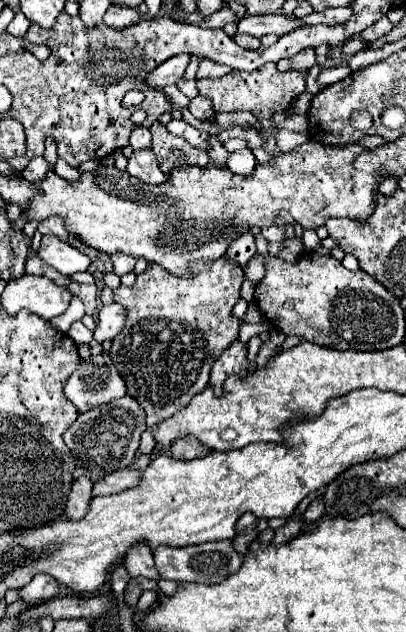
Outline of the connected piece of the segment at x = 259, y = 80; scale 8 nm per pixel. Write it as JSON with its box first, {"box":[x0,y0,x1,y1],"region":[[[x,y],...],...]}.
{"box":[197,64,309,134],"region":[[[265,64],[253,72],[233,70],[223,78],[205,78],[197,80],[197,90],[213,102],[215,112],[243,112],[249,110],[261,122],[261,134],[275,134],[271,116],[275,112],[287,110],[295,98],[305,90],[305,80],[309,72],[279,72],[275,64]]]}

